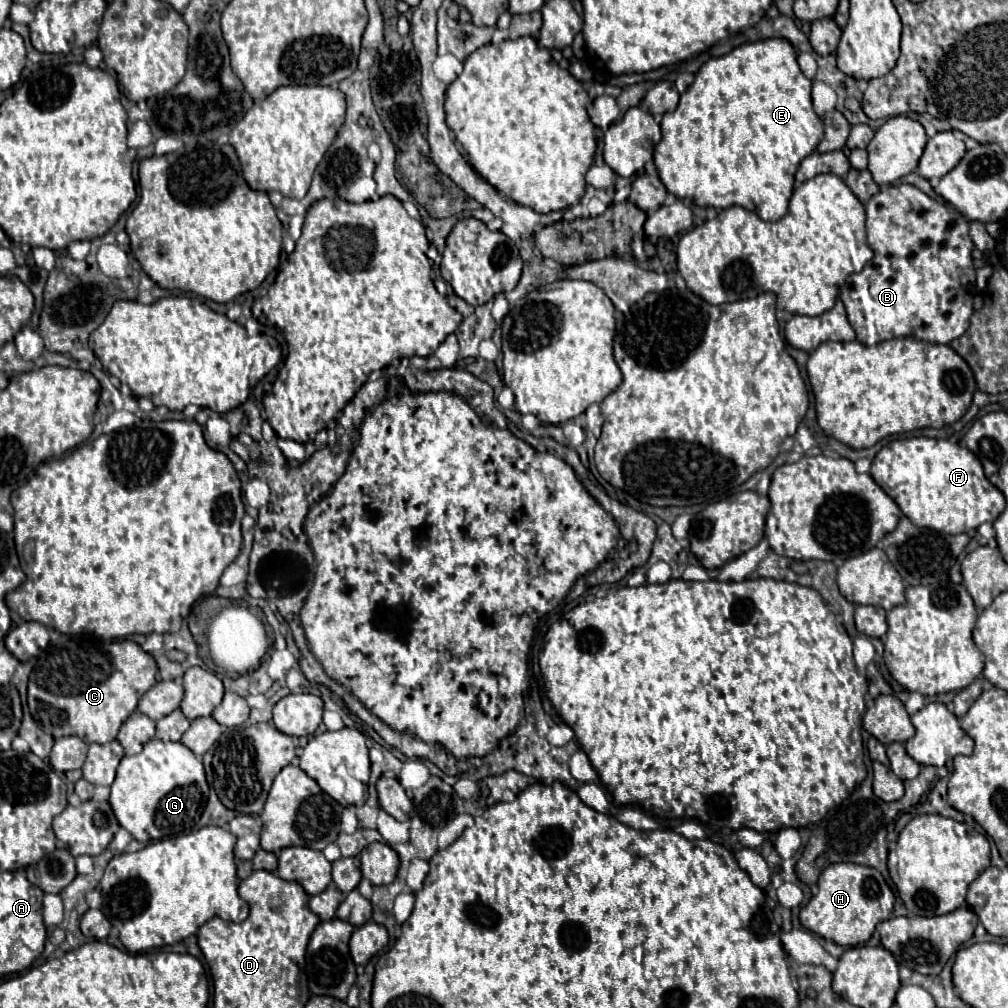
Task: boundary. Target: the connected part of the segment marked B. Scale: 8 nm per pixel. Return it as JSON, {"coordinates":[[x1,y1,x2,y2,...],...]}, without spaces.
{"coordinates":[[890,185,886,191,876,193,868,203,866,203,866,235,868,235,868,245,874,249,874,259,856,275,850,275,846,279,846,283,840,287,840,299,846,307,850,325,856,331,856,339,864,345,875,346,882,341,894,339,894,337,916,337,922,341,930,341,930,343,952,343,956,337,960,337,970,323,970,315,972,315,972,297,968,295,968,285,974,285,974,267,972,267,972,239,968,237,968,221,958,213,958,211,950,211,946,205,930,199,926,193,922,193,920,189,916,189,914,185]]}

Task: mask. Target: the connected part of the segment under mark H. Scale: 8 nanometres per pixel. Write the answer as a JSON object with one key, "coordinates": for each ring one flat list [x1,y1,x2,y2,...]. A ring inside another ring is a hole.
{"coordinates":[[834,863,826,867,818,877,818,893,800,911,800,923,804,929,830,939,842,947,856,947,866,943,874,927,892,915,894,893,886,885,884,877,874,867,856,863]]}

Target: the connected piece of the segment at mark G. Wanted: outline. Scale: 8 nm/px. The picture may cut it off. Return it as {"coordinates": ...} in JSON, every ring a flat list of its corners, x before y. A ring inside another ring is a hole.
{"coordinates":[[150,739,138,755,126,755,112,783,110,805,118,823,136,841,154,841,192,831,198,823,209,796,202,761,182,743]]}

